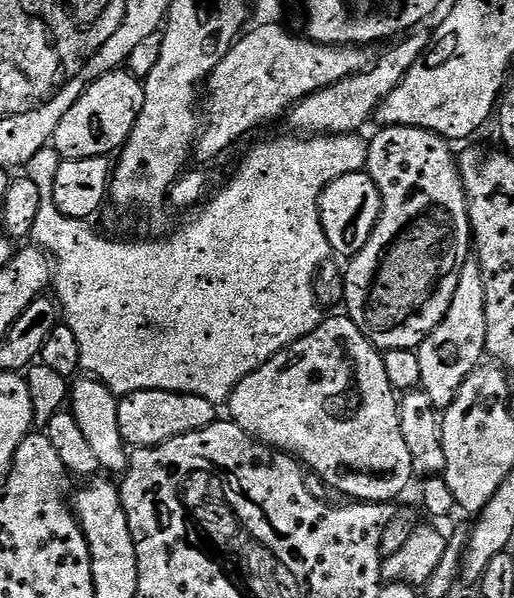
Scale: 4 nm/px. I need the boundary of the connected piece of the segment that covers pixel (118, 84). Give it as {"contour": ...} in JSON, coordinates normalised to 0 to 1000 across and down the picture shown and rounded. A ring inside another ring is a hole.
{"contour":[[[224,117],[202,124],[193,134],[177,134],[175,140],[156,164],[138,181],[126,182],[117,192],[117,211],[109,211],[101,244],[113,253],[123,268],[148,264],[187,264],[189,261],[212,263],[214,254],[228,256],[243,241],[253,221],[261,216],[265,197],[280,177],[278,135],[259,127],[249,117]]]}

